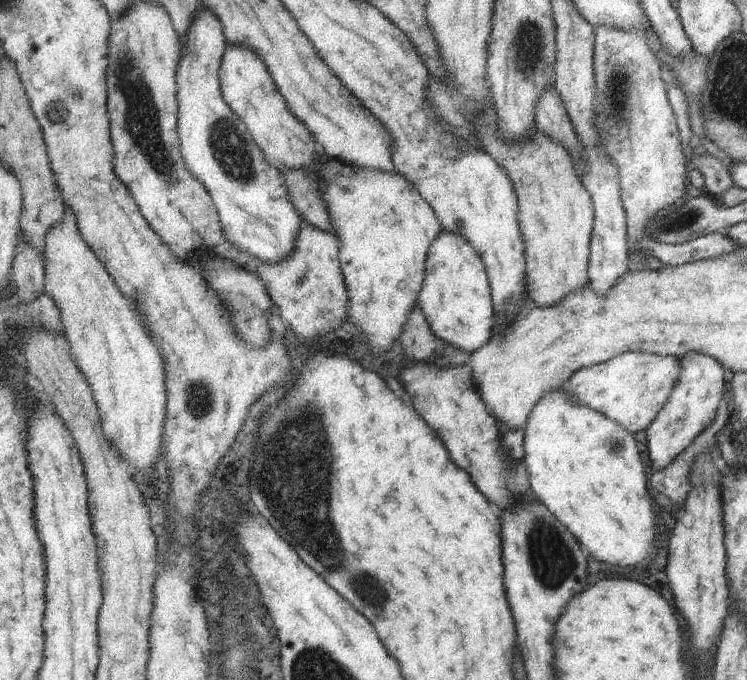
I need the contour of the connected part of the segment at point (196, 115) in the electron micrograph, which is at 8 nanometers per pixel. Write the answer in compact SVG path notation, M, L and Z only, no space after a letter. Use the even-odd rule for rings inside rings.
M203 8L197 14L195 24L191 26L191 32L187 36L187 46L183 48L183 62L179 66L181 152L187 160L187 168L191 170L191 174L207 188L207 192L215 200L215 208L219 212L227 240L239 250L249 252L251 256L261 260L261 264L277 264L277 262L283 264L283 260L287 260L295 252L305 220L291 198L285 174L267 158L267 154L255 140L251 128L241 120L241 116L227 104L223 96L221 64L223 64L223 56L227 54L227 48L229 42L225 36L223 22L217 18L215 12Z

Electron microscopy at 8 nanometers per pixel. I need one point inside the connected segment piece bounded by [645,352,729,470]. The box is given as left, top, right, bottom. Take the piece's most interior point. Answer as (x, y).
(690, 406)

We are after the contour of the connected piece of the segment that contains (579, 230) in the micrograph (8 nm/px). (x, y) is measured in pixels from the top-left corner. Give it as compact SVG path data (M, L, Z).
M493 106L481 116L477 136L481 138L481 144L485 146L487 154L503 168L503 172L511 180L513 192L517 196L517 206L519 206L517 220L519 220L519 232L521 232L521 238L525 244L525 292L527 292L527 300L535 308L553 308L565 296L581 292L583 288L589 286L587 264L589 264L589 242L591 242L591 232L593 232L591 198L575 174L573 160L567 156L567 152L557 142L541 136L537 130L535 130L531 142L527 142L527 144L503 142L499 138Z

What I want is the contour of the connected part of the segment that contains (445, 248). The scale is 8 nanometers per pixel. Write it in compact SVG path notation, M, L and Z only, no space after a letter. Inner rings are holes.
M441 232L429 248L425 280L417 306L429 322L431 332L453 350L461 350L465 354L483 348L483 344L487 344L487 340L497 332L485 266L475 248L465 238L451 232Z

